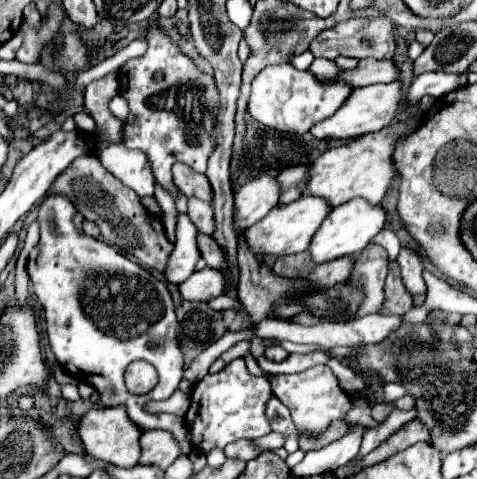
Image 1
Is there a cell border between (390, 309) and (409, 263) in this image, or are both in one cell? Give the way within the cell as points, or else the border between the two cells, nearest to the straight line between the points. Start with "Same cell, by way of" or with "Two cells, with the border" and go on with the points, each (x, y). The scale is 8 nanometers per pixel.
Two cells, with the border (396, 260), (400, 268), (402, 283), (408, 290), (408, 293), (413, 296)

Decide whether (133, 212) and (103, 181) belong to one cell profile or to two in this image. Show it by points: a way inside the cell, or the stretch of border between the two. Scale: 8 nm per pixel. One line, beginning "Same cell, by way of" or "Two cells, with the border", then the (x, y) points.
Same cell, by way of (120, 196)

